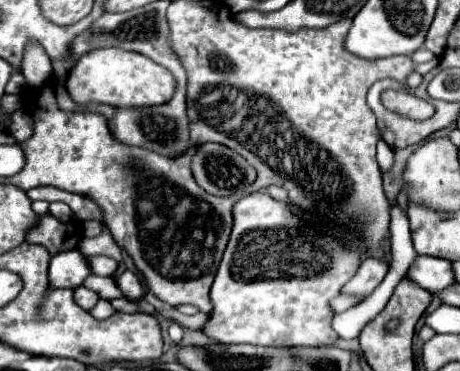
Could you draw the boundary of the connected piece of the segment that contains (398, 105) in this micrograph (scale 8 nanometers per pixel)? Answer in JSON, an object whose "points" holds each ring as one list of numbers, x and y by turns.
{"points":[[386,89,382,93,382,105,396,115,420,121,430,118,435,112,431,103,402,90]]}

